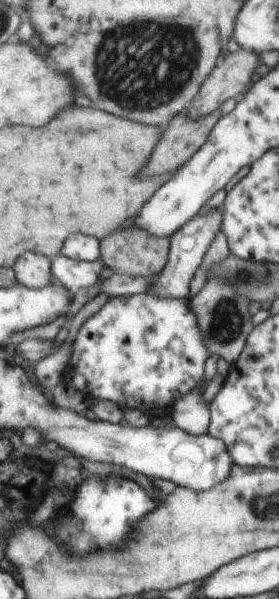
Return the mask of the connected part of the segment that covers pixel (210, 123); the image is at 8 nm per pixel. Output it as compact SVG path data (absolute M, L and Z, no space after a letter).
M219 108L199 119L187 117L186 112L179 113L164 128L150 160L140 172L142 177L163 175L181 168L206 143L219 119Z

